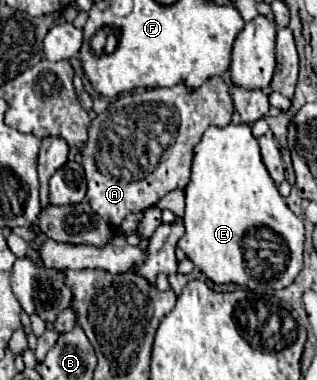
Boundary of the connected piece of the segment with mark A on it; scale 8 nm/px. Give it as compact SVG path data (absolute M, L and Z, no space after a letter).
M211 76L195 90L179 82L171 88L119 96L93 120L89 142L81 152L89 186L85 200L107 222L123 222L129 212L147 210L171 190L185 188L191 176L193 150L203 132L209 126L227 126L233 110L229 84L223 76Z

